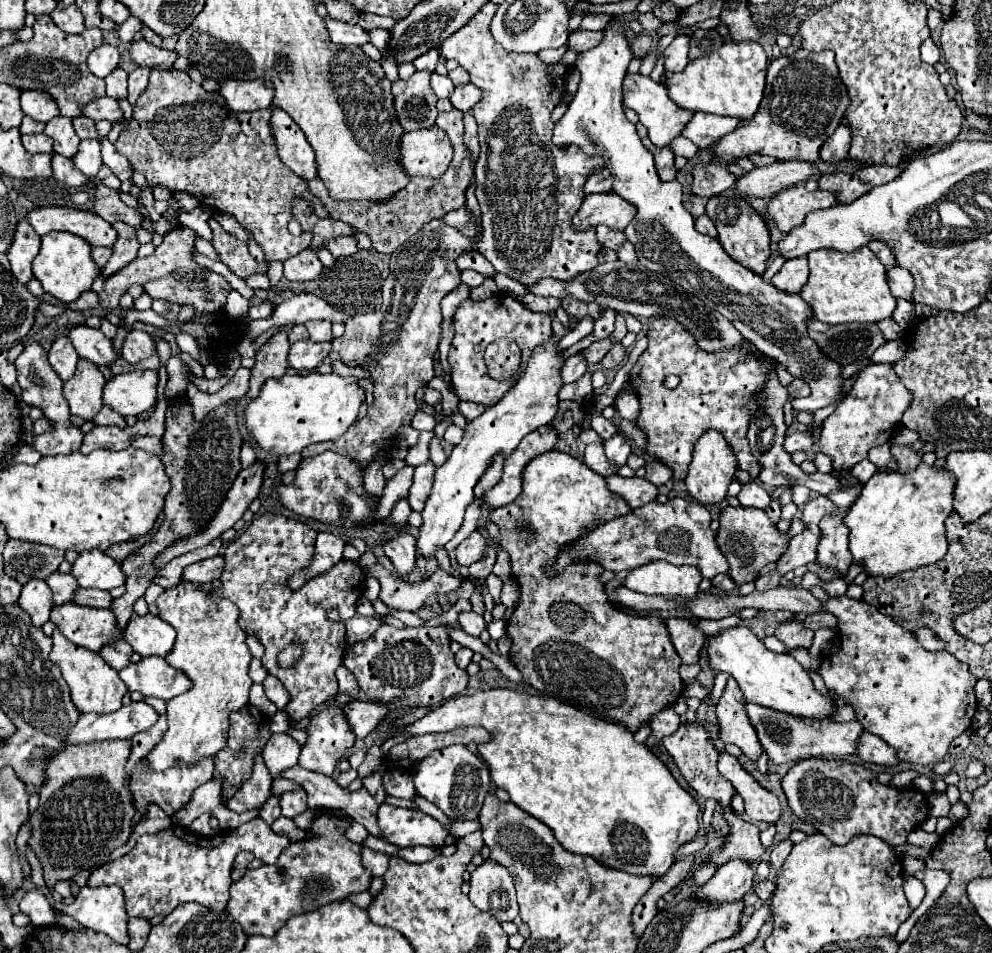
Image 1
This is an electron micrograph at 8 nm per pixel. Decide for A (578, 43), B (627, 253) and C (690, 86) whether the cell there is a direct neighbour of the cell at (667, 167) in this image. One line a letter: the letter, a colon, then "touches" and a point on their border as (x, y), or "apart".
A: apart
B: apart
C: apart

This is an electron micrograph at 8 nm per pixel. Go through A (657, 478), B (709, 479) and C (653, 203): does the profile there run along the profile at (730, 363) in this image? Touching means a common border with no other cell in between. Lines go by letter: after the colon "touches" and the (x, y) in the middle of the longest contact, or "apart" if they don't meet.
A: touches (664, 464)
B: touches (726, 441)
C: touches (767, 356)

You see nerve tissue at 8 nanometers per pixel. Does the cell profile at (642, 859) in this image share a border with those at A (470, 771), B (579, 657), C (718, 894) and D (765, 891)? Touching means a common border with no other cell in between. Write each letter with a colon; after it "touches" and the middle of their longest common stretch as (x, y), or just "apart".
A: touches (487, 768)
B: touches (592, 712)
C: apart
D: apart

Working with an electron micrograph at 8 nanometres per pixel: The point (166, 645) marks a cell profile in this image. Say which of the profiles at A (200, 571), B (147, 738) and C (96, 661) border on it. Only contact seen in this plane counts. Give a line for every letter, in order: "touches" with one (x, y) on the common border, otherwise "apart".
A: apart
B: apart
C: apart

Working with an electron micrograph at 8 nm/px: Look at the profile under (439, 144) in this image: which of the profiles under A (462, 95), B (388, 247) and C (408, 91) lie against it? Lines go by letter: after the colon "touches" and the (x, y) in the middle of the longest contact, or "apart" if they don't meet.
A: apart
B: touches (451, 159)
C: touches (419, 129)

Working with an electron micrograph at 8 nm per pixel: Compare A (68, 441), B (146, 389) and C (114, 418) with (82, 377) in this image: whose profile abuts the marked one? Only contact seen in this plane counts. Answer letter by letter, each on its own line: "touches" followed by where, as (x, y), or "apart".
A: touches (65, 399)
B: touches (102, 392)
C: touches (98, 412)

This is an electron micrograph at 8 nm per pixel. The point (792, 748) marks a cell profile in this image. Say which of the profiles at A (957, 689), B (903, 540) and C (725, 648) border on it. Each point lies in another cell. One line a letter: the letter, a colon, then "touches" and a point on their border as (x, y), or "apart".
A: touches (861, 723)
B: apart
C: touches (787, 713)

